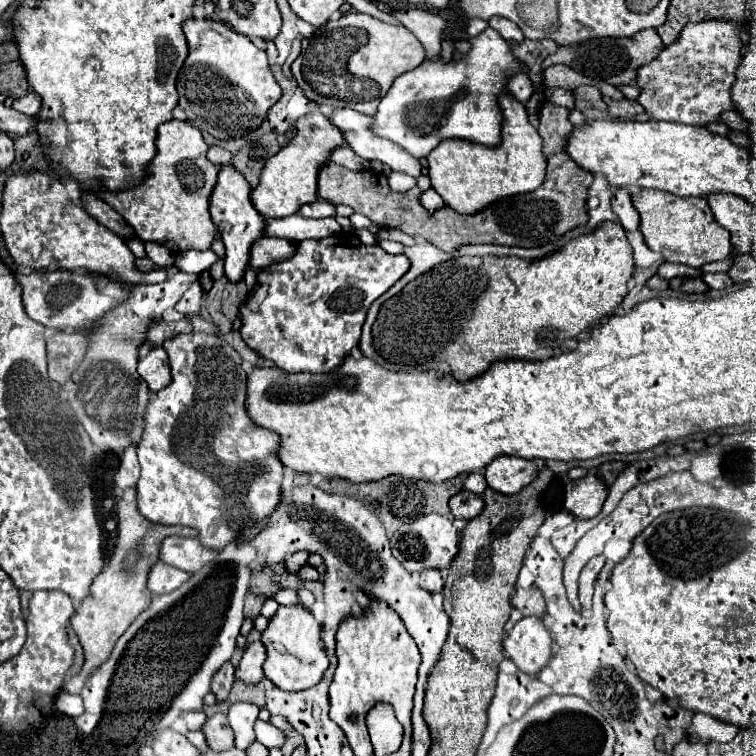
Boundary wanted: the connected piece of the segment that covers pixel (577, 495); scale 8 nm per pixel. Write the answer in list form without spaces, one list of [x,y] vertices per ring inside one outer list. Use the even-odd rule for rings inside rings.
[[[587,474],[581,480],[571,480],[565,488],[565,510],[575,518],[597,516],[607,496],[605,484],[595,476]]]

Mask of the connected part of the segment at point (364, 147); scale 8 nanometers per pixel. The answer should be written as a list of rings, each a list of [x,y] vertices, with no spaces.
[[[339,108],[333,112],[331,122],[345,132],[345,138],[357,156],[365,160],[379,160],[391,170],[401,170],[413,178],[421,176],[421,164],[417,158],[405,152],[405,148],[369,132],[371,116],[351,108]]]

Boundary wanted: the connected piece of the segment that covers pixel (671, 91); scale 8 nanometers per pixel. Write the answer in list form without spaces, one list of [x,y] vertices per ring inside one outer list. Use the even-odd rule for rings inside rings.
[[[725,20],[687,24],[677,42],[665,46],[653,62],[639,68],[639,104],[651,112],[655,120],[693,126],[705,126],[719,120],[721,112],[733,110],[731,86],[735,82],[735,70],[745,56],[745,38],[747,24],[745,28],[737,28],[737,24]]]

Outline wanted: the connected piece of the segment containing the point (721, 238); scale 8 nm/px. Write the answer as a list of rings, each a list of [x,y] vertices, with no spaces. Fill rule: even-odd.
[[[633,190],[631,198],[641,216],[641,234],[645,244],[653,252],[663,254],[667,262],[681,262],[699,268],[731,254],[729,232],[717,224],[705,198],[677,198],[663,190]]]

